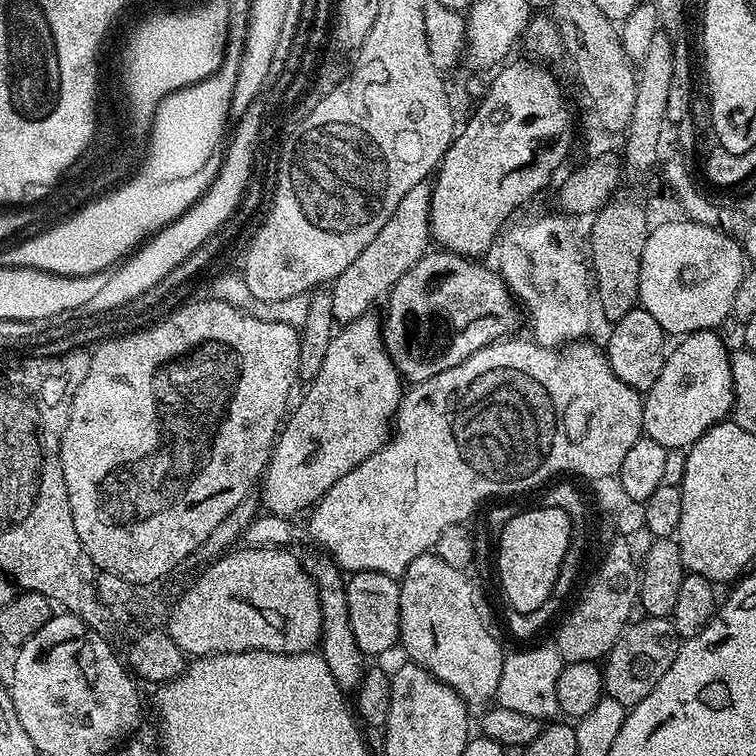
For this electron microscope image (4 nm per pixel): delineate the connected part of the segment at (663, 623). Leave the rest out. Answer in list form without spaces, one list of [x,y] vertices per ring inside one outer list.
[[[648,616],[643,619],[629,623],[602,664],[603,691],[608,698],[620,702],[627,710],[642,702],[642,698],[646,698],[646,694],[650,694],[650,690],[658,686],[662,674],[666,674],[666,670],[670,670],[670,665],[674,663],[682,643],[671,619],[663,616]]]

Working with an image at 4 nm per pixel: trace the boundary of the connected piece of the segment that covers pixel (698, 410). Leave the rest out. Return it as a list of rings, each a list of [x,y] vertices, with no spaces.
[[[706,329],[692,332],[683,337],[673,351],[667,353],[661,374],[654,386],[644,396],[643,433],[652,441],[658,442],[669,450],[684,450],[698,440],[706,429],[721,423],[733,411],[735,396],[733,394],[732,361],[729,349],[726,350],[717,331]]]

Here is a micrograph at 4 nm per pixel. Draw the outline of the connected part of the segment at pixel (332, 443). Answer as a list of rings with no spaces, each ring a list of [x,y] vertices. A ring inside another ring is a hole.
[[[369,314],[343,325],[332,337],[326,350],[326,362],[322,362],[322,370],[318,370],[318,374],[307,385],[308,393],[301,398],[297,408],[295,405],[291,409],[276,438],[272,457],[268,459],[268,467],[264,469],[262,477],[264,504],[268,507],[265,509],[273,516],[289,518],[295,517],[295,512],[303,513],[311,509],[326,494],[326,490],[338,482],[338,478],[350,474],[354,466],[378,451],[388,441],[394,424],[396,408],[402,395],[400,384],[400,371],[384,348],[381,317]]]

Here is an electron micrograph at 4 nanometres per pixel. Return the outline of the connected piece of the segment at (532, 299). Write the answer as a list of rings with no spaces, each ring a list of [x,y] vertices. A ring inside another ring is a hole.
[[[555,215],[517,219],[499,237],[498,271],[518,301],[523,315],[524,312],[528,315],[531,339],[544,348],[559,349],[589,335],[593,305],[590,303],[590,264],[585,249],[582,244],[580,249],[576,241],[573,221],[567,215]]]

